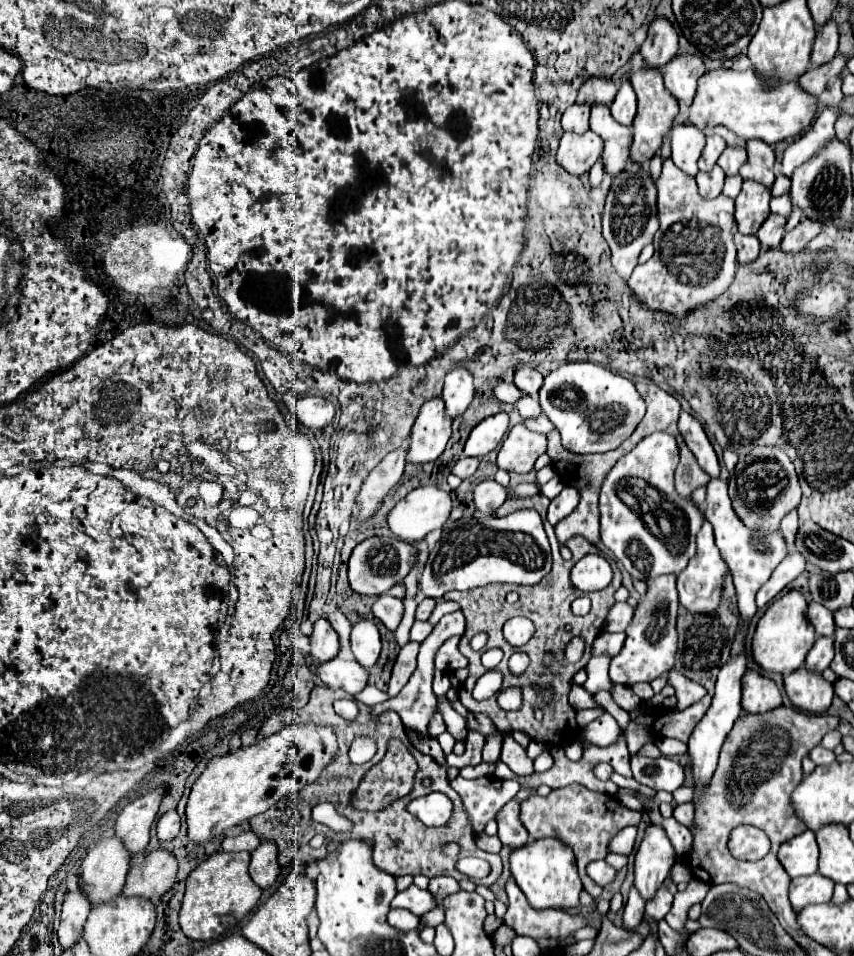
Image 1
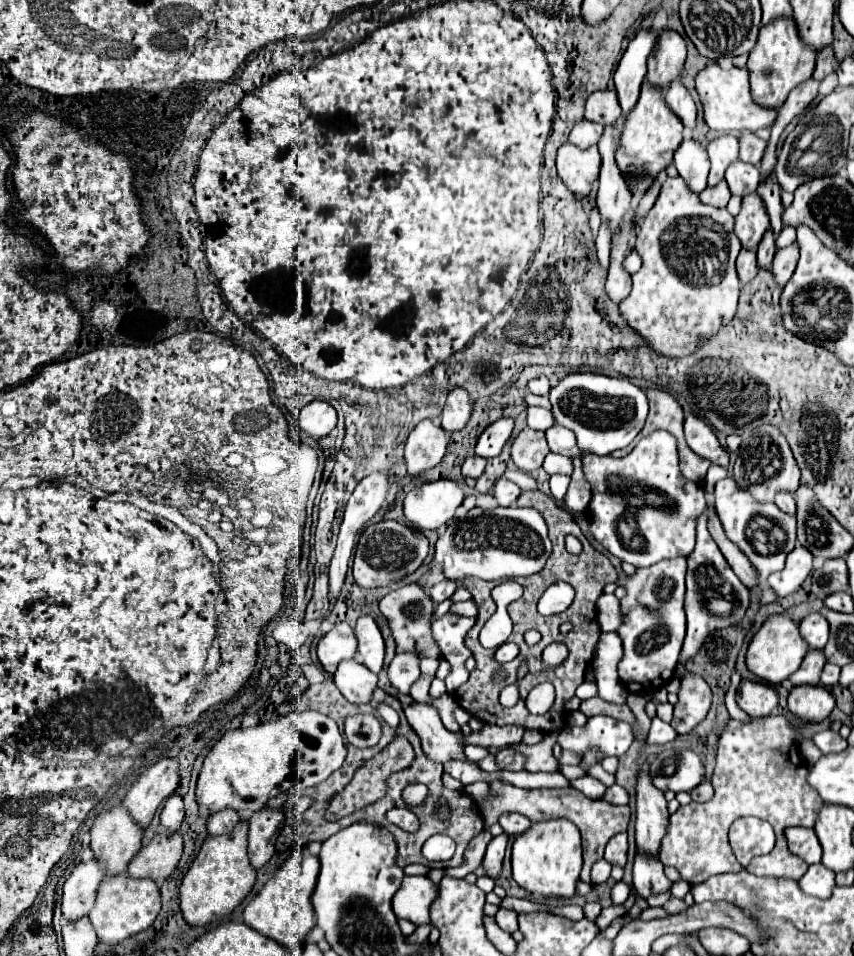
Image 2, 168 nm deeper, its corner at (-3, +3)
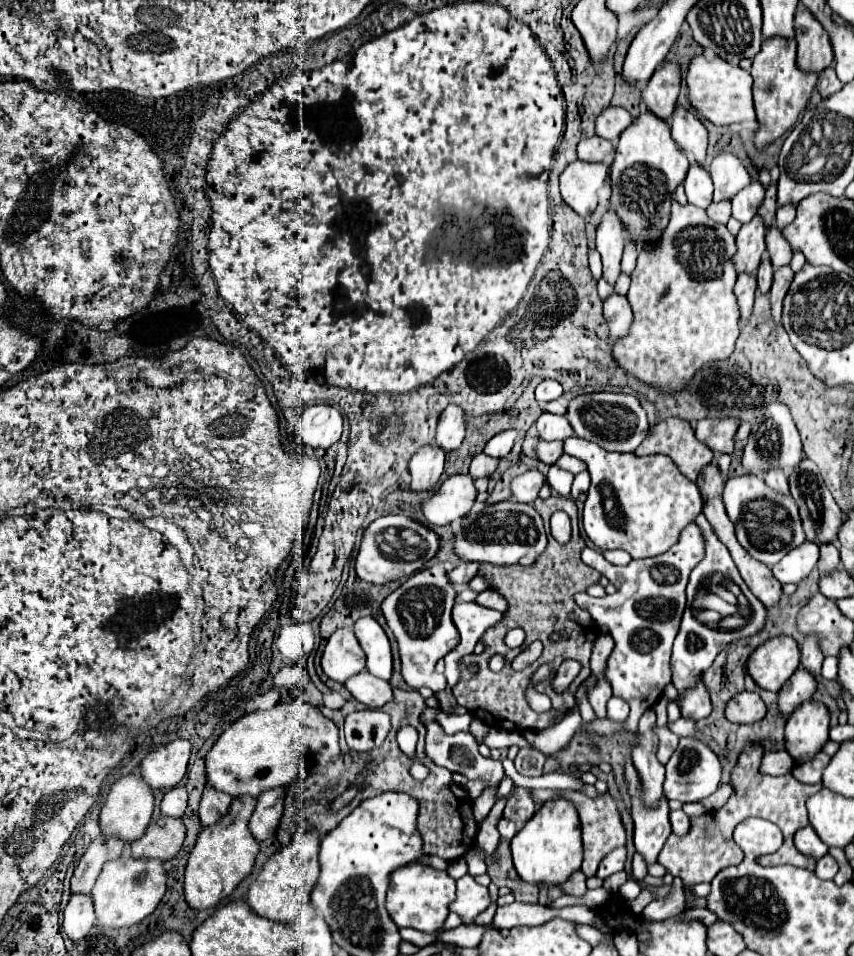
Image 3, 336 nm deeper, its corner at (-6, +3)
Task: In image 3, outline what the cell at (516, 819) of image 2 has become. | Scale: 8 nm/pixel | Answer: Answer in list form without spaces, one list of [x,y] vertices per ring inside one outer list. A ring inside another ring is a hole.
[[[517,788],[517,792],[507,800],[503,816],[515,824],[525,824],[535,814],[535,804],[529,798],[529,790]]]

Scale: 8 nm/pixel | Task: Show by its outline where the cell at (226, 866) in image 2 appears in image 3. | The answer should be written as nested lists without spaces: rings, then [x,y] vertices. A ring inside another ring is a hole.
[[[235,798],[229,814],[217,824],[207,826],[197,836],[195,848],[189,854],[185,870],[185,900],[193,910],[207,910],[217,906],[221,900],[231,896],[237,884],[249,876],[255,858],[259,854],[259,844],[249,832],[249,818],[255,810],[253,798]]]

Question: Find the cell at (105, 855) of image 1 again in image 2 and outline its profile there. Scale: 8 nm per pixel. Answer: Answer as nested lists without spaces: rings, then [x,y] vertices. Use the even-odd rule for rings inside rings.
[[[114,806],[96,816],[90,834],[94,856],[106,864],[108,874],[122,874],[142,846],[142,828],[130,818],[126,806]]]

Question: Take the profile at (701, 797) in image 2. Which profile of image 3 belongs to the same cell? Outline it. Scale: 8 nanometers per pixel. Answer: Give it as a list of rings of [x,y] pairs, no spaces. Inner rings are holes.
[[[723,783],[713,794],[701,800],[700,803],[707,809],[707,811],[713,811],[723,807],[728,799],[729,784]]]

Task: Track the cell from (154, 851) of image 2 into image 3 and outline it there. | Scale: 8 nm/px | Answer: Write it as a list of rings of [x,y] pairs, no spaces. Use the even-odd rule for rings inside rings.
[[[159,818],[149,826],[147,834],[143,834],[137,842],[131,844],[133,858],[157,858],[161,862],[171,860],[183,846],[185,826],[179,818]]]

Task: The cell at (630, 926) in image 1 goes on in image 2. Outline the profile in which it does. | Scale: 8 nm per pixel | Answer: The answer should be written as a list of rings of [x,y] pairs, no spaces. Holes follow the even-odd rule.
[[[636,850],[636,860],[634,860],[634,890],[642,896],[648,898],[652,894],[668,892],[672,882],[664,876],[664,866],[660,860],[644,854],[642,850]]]

